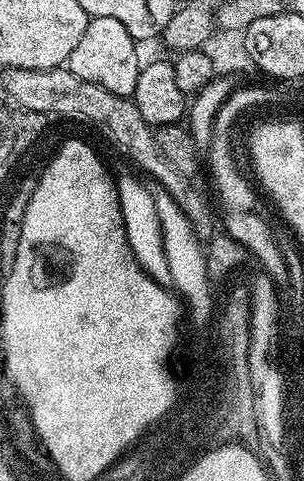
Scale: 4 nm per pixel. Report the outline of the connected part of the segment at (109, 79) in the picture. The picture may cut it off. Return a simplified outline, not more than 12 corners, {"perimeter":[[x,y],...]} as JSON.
{"perimeter":[[93,16],[67,68],[132,97],[138,41],[115,18]]}

